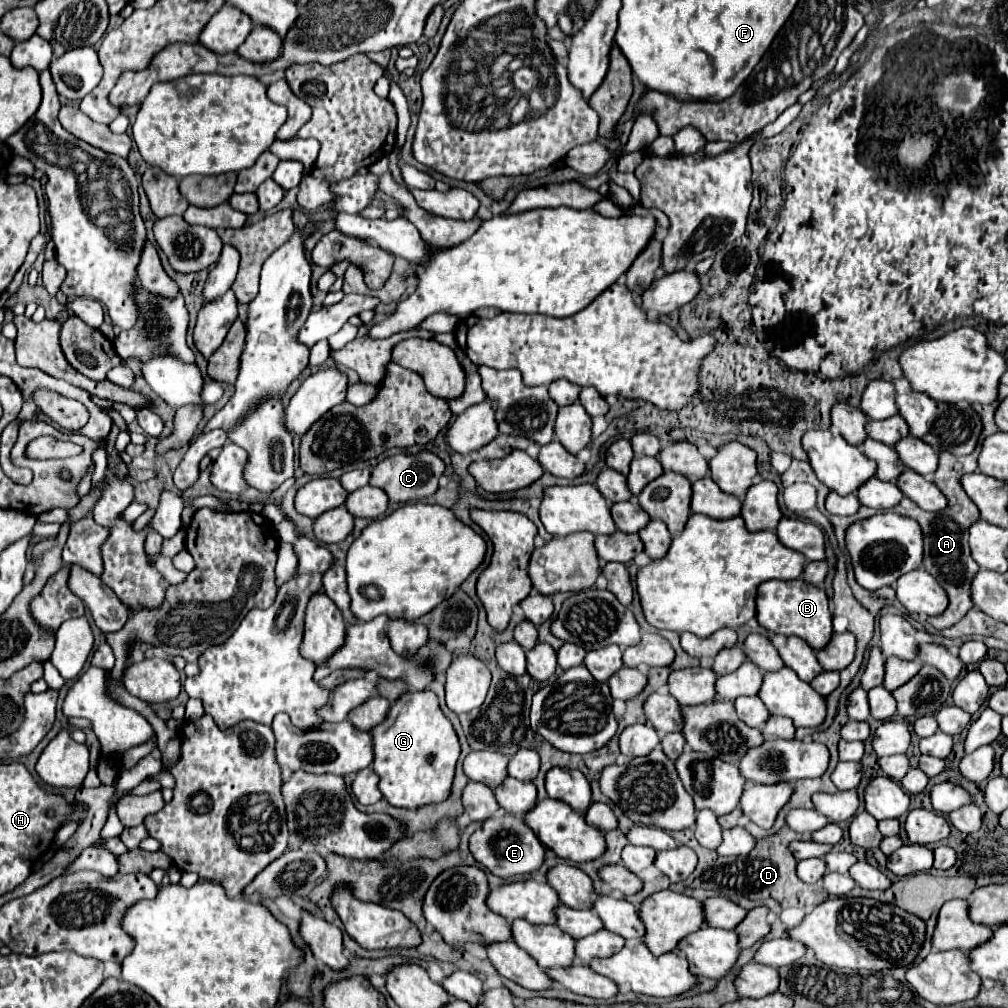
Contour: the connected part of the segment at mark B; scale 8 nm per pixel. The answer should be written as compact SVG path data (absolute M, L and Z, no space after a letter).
M804 579L796 581L766 581L758 587L756 597L758 623L768 631L780 635L796 635L804 639L814 651L824 649L832 639L832 613L828 609L828 597L816 585L806 583Z

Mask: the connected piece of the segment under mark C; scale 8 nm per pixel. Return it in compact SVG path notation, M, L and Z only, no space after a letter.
M420 451L416 455L392 455L384 461L380 461L370 477L370 485L380 487L386 491L386 495L390 497L390 501L398 501L398 503L406 503L406 501L418 501L424 497L430 497L436 489L438 489L438 479L444 473L444 463L440 457L436 457L430 451Z

